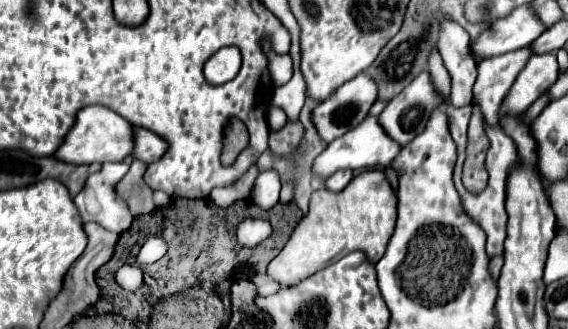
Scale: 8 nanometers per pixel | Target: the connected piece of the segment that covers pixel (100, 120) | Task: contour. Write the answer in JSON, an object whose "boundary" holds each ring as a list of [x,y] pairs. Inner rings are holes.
{"boundary":[[[87,106],[77,112],[77,122],[69,130],[55,158],[69,164],[93,164],[93,162],[103,164],[103,162],[123,162],[131,154],[133,154],[133,124],[109,108]]]}

